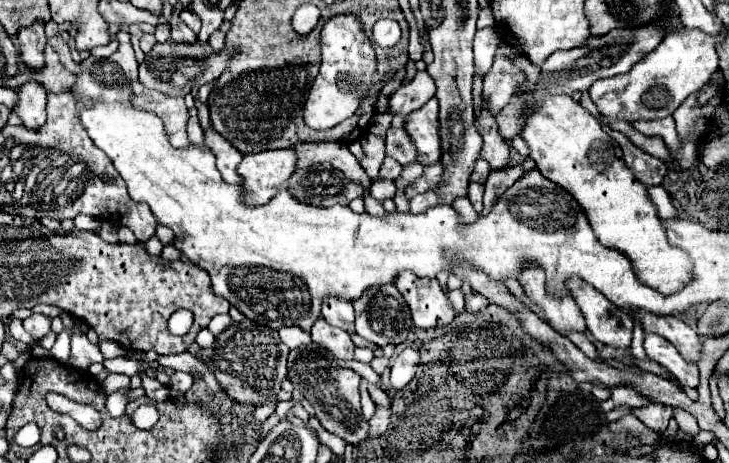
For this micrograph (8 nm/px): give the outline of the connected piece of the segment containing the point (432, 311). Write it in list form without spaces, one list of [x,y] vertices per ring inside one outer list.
[[[401,270],[395,286],[409,304],[417,328],[427,330],[453,322],[455,312],[437,280],[417,278],[415,274],[409,274],[409,270]]]

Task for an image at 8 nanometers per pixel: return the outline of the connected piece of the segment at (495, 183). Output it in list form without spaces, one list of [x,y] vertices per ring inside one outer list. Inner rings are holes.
[[[525,160],[525,164],[521,166],[509,166],[505,170],[495,170],[491,172],[487,184],[485,184],[485,198],[483,198],[483,212],[481,214],[489,214],[489,210],[493,208],[493,204],[497,202],[497,198],[517,180],[521,178],[527,170],[533,170],[535,162],[533,160]]]

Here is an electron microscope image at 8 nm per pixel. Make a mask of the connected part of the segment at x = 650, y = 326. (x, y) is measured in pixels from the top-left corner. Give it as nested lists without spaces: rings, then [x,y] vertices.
[[[641,314],[641,328],[645,332],[653,332],[669,340],[683,358],[693,362],[693,358],[701,352],[703,342],[699,334],[679,318],[657,318],[657,314]]]

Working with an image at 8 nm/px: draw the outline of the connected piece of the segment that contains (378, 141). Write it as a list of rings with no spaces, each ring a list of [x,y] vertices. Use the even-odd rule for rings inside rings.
[[[369,132],[359,142],[363,146],[363,156],[359,158],[359,164],[367,170],[371,178],[379,178],[379,168],[385,158],[385,140]]]

